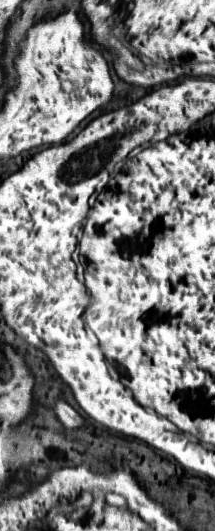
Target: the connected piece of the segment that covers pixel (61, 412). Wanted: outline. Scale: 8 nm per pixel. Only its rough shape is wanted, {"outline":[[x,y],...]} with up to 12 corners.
{"outline":[[56,400],[54,414],[66,428],[80,428],[82,416],[64,400]]}

